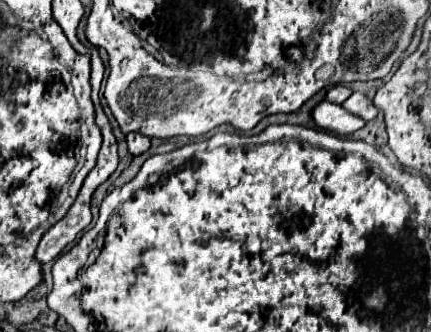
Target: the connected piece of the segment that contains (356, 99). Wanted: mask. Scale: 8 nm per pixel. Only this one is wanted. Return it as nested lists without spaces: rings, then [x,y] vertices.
[[[353,93],[353,95],[343,103],[343,107],[349,109],[351,113],[363,117],[365,121],[371,121],[371,119],[375,119],[375,117],[379,115],[379,109],[375,107],[375,103],[373,103],[367,95],[363,95],[363,93]]]

